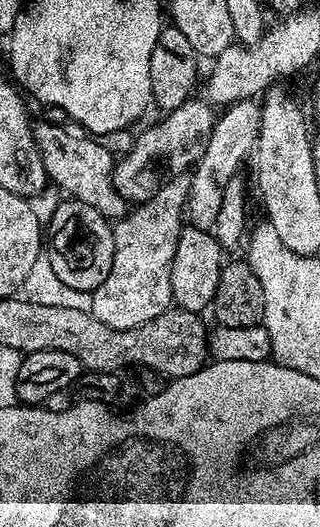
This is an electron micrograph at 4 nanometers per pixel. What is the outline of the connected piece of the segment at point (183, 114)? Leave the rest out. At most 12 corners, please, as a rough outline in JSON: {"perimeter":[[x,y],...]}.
{"perimeter":[[194,96],[134,137],[138,167],[161,158],[192,171],[211,140],[214,107]]}

